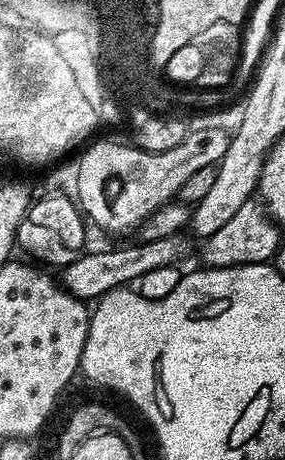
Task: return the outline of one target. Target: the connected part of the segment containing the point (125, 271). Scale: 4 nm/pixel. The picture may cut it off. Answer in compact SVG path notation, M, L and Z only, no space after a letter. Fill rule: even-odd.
M176 234L169 238L127 244L124 248L107 248L104 252L84 251L74 262L62 269L61 283L78 300L92 302L91 300L105 295L106 292L114 293L124 286L130 286L133 278L141 278L141 274L149 274L149 270L158 270L161 266L170 264L178 265L179 259L187 252L186 239L188 240L186 235Z

